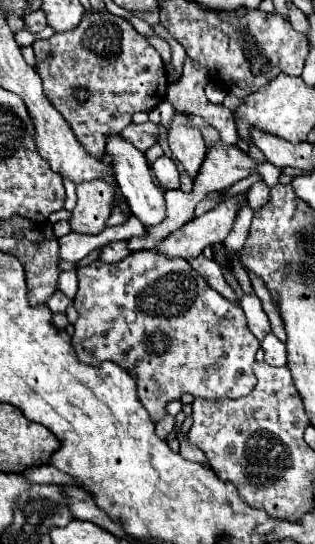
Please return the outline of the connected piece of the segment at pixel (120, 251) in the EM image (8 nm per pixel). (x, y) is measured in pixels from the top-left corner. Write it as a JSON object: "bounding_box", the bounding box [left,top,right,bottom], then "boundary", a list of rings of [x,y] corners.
{"bounding_box":[98,242,130,262],"boundary":[[[110,242],[104,248],[100,248],[98,260],[102,260],[102,262],[118,262],[120,258],[124,258],[128,254],[130,254],[130,250],[126,248],[126,242]]]}

